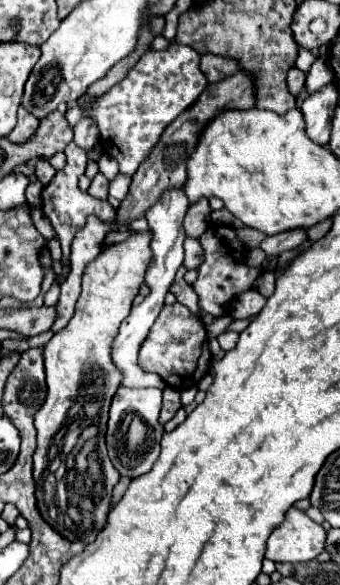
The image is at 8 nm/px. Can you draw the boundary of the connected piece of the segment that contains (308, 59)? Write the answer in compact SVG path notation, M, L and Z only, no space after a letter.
M298 46L298 51L299 52L295 66L306 75L316 57L310 51L301 46Z

